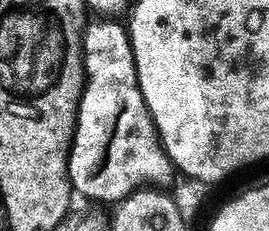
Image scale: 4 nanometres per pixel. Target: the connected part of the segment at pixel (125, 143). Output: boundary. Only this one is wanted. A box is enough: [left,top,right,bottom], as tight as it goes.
[68,18,174,202]

